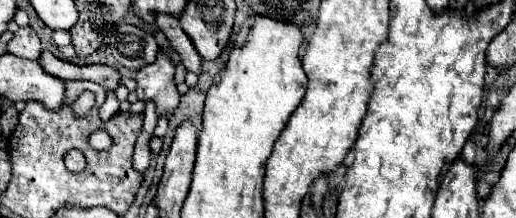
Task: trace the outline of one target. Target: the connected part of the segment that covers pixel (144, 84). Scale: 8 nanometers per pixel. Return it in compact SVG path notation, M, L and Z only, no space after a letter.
M159 52L157 60L141 68L135 76L137 98L143 102L153 102L157 118L165 116L167 120L171 120L179 104L179 92L173 84L173 76L175 76L175 66L163 52Z

